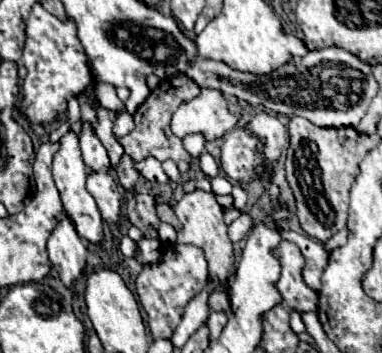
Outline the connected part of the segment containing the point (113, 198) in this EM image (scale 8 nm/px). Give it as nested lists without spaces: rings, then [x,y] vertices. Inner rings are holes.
[[[91,171],[87,177],[87,189],[95,197],[97,207],[107,223],[115,223],[119,219],[121,197],[115,179],[107,171]]]

